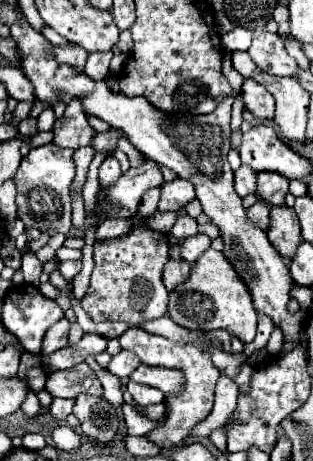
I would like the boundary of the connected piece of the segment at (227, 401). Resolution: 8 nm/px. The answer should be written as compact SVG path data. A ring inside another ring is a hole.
M220 376L218 386L216 386L216 404L214 404L214 412L200 424L196 426L196 430L192 430L192 436L196 438L204 438L208 434L212 434L214 430L222 428L228 420L228 414L234 412L238 402L238 386L228 378L228 376Z

